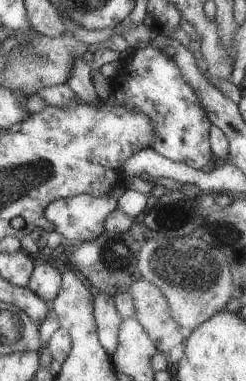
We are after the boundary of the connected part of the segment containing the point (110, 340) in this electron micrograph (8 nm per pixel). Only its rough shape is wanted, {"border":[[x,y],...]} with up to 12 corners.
{"border":[[99,291],[93,299],[96,331],[112,357],[119,347],[122,317],[114,297]]}

